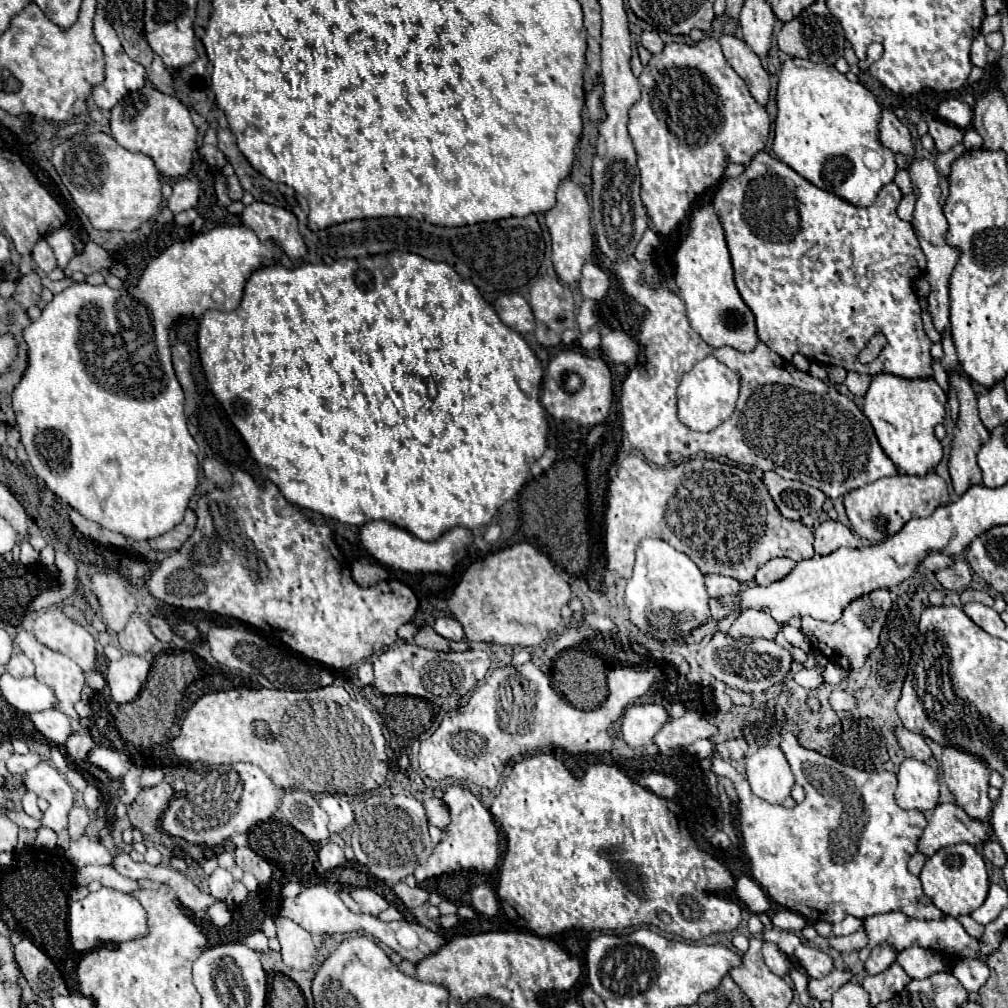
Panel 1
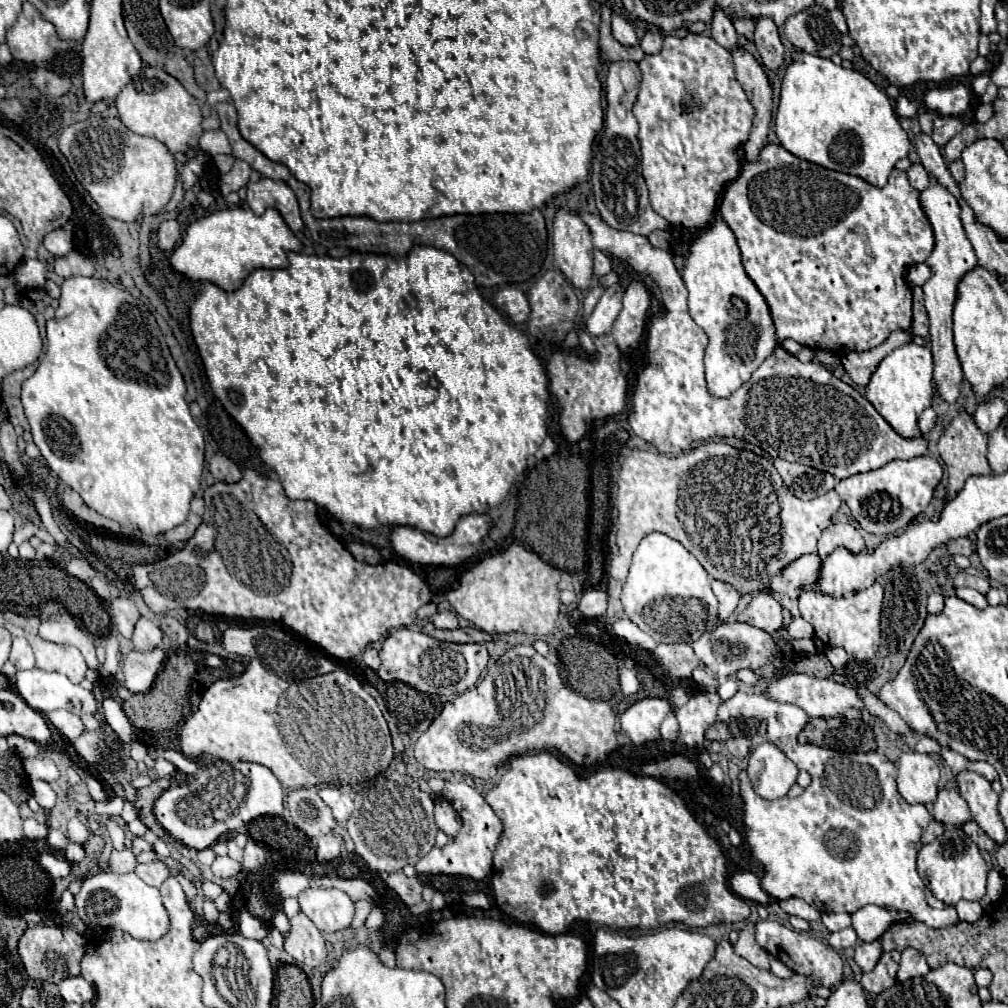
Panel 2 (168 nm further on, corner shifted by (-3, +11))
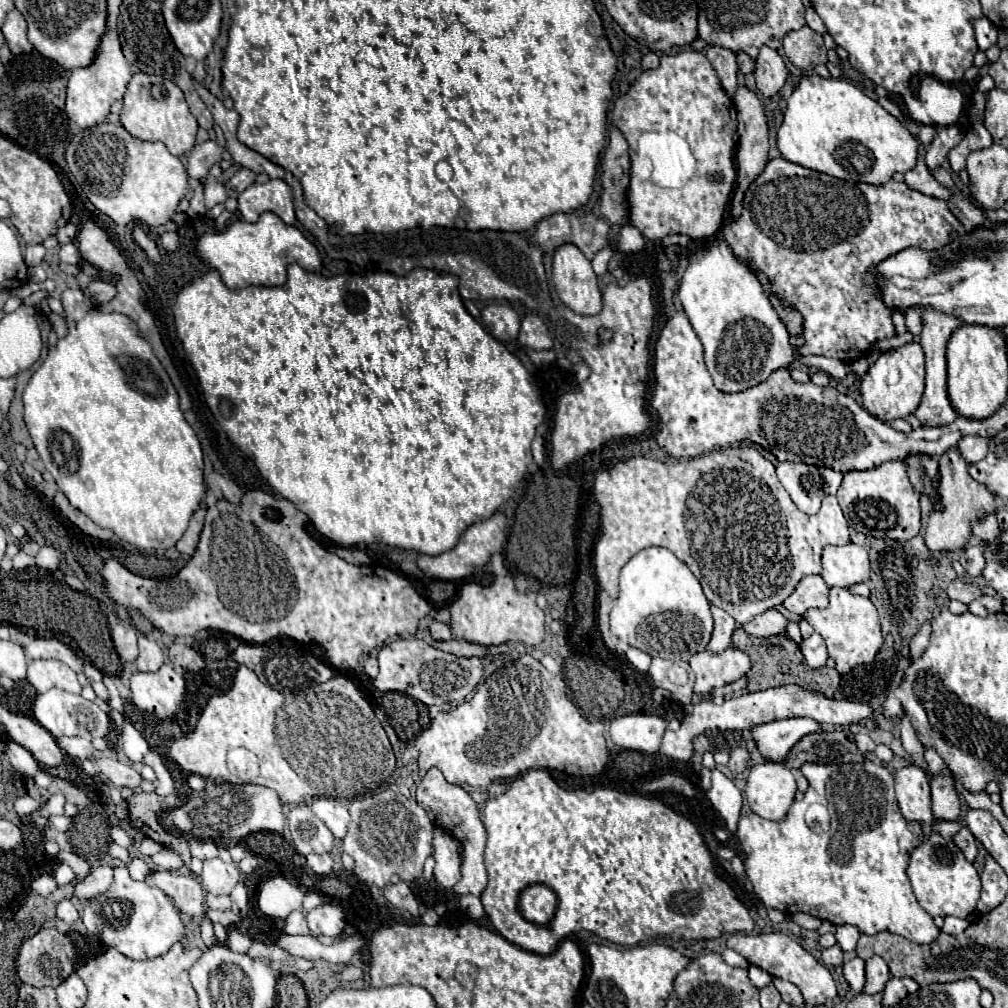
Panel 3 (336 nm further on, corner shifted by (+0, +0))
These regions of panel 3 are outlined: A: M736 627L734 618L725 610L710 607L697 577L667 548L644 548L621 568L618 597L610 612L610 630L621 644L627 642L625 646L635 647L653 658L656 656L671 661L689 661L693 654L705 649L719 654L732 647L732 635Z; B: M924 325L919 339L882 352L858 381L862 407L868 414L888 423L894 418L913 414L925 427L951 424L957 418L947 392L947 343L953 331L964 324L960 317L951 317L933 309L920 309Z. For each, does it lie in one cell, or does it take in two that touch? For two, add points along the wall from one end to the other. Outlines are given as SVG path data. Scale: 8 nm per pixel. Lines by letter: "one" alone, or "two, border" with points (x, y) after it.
A: two, border (710, 607), (709, 611), (713, 627), (706, 648)
B: two, border (919, 339), (925, 358), (925, 377), (920, 401), (913, 413)

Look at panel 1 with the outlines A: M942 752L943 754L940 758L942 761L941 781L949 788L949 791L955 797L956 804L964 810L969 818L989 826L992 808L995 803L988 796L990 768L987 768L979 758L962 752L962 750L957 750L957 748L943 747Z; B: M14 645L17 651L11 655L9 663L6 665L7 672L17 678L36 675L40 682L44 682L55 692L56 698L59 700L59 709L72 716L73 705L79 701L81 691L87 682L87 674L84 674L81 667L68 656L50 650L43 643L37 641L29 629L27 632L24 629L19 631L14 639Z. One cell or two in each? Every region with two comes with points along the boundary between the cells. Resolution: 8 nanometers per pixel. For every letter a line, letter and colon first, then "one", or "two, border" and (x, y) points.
A: one
B: two, border (16, 651), (23, 653), (30, 660), (36, 674)

